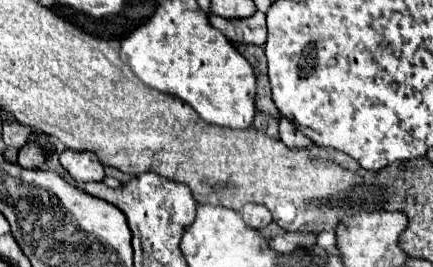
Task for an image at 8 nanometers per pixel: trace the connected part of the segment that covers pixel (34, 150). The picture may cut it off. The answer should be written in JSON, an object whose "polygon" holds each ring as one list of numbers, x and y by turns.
{"polygon":[[28,142,20,152,18,152,18,164,24,168,36,168,46,162,46,150,34,142]]}

